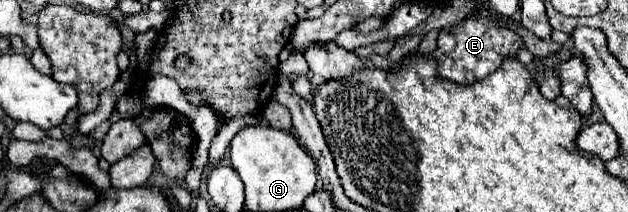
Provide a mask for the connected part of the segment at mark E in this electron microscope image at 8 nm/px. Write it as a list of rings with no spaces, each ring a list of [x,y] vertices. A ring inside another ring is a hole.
[[[466,20],[458,24],[452,32],[438,34],[438,48],[434,50],[434,58],[440,64],[440,76],[458,84],[472,84],[488,74],[492,74],[504,56],[516,56],[516,52],[524,48],[524,40],[518,32],[496,28],[486,20]]]

